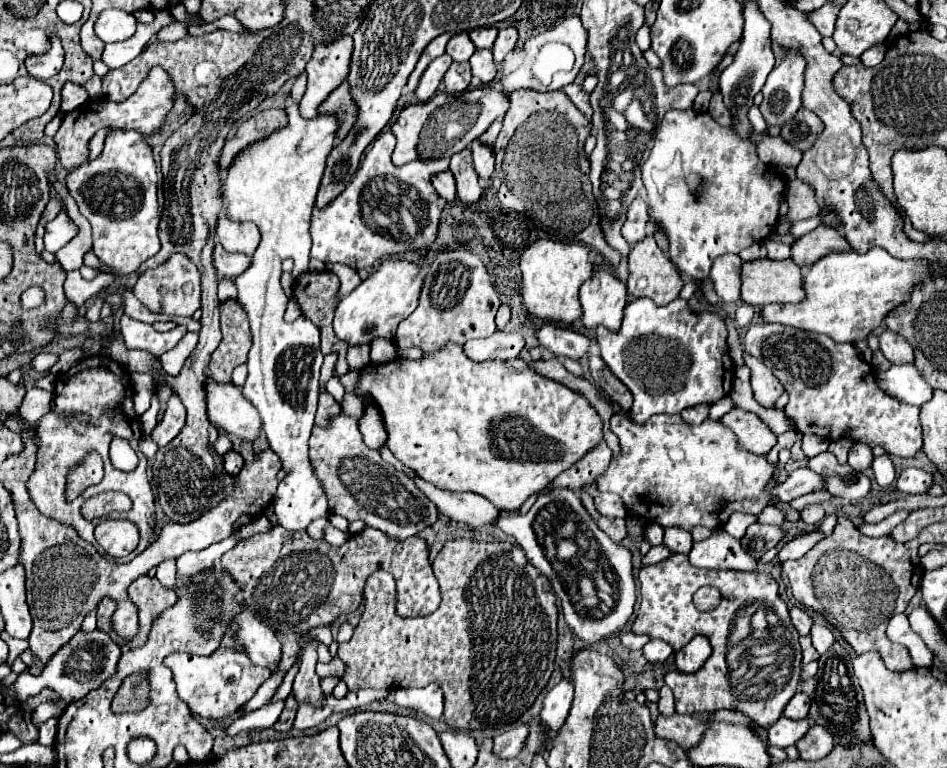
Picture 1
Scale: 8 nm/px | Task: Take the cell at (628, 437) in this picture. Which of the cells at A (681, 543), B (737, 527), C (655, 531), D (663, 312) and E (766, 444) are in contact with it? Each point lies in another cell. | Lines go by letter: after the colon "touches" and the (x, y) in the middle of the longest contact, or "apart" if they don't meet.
A: touches (679, 527)
B: touches (741, 513)
C: touches (656, 523)
D: touches (650, 417)
E: touches (738, 441)

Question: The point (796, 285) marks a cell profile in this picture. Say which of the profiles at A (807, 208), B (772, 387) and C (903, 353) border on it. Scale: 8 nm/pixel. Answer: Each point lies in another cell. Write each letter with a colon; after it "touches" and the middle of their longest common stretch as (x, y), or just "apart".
A: apart
B: apart
C: apart

